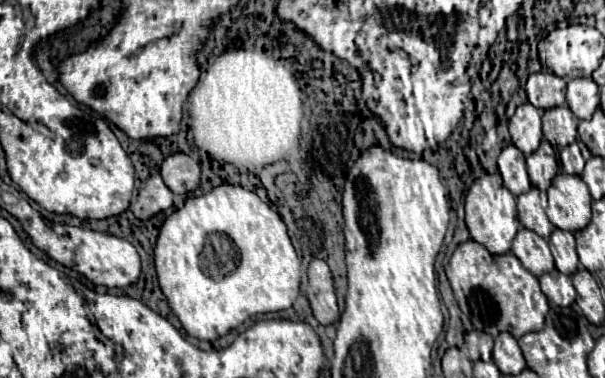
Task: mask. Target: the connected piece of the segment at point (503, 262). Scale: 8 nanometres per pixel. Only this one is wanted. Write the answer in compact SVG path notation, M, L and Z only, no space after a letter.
M466 240L454 250L446 275L452 290L456 292L462 312L472 320L476 330L492 336L510 332L514 338L542 330L548 300L540 290L538 278L530 274L514 254L494 256L482 244Z

